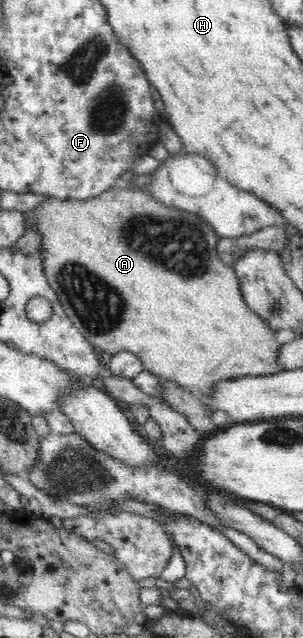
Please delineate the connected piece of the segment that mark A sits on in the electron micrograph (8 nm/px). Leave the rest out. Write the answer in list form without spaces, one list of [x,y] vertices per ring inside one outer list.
[[[119,183],[109,188],[100,196],[88,200],[60,200],[56,197],[46,197],[43,203],[35,209],[23,213],[25,230],[28,224],[33,224],[41,234],[41,250],[43,271],[49,285],[58,295],[60,305],[66,316],[74,323],[74,327],[84,335],[99,352],[106,351],[116,354],[120,351],[133,352],[143,363],[144,371],[156,375],[160,379],[172,380],[186,390],[197,390],[198,394],[207,396],[213,391],[213,384],[220,380],[234,380],[242,376],[274,376],[284,369],[278,365],[278,352],[282,345],[278,343],[276,333],[246,305],[242,290],[239,287],[237,274],[231,266],[225,265],[218,255],[218,235],[202,217],[190,212],[170,207],[150,195],[148,189],[128,188]]]

